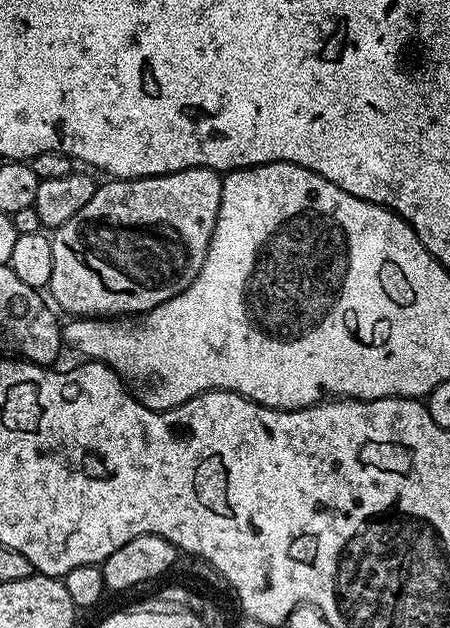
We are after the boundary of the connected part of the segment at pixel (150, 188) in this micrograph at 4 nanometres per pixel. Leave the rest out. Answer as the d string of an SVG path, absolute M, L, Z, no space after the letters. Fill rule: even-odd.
M191 167L185 171L175 171L169 175L147 175L144 179L112 179L101 182L97 186L94 197L66 221L66 225L55 228L51 232L52 252L54 253L54 266L50 273L46 291L51 302L61 312L69 311L72 317L132 317L135 311L147 313L154 310L158 305L170 301L178 293L182 293L198 277L202 269L202 261L206 261L208 246L214 233L214 225L218 221L218 205L222 201L222 185L224 184L221 172L212 171L208 167Z

